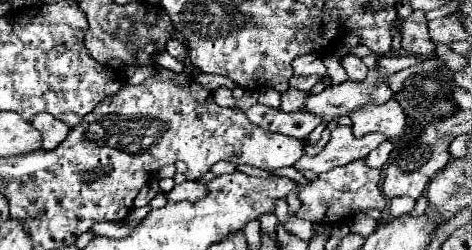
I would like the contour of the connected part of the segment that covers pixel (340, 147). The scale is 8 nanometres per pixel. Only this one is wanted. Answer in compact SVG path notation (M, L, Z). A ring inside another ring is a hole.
M339 125L331 131L331 141L325 145L325 149L317 157L303 155L299 159L299 169L307 169L307 171L313 171L319 175L319 173L329 171L331 167L347 165L357 159L365 159L383 141L385 141L385 137L379 133L357 139L349 133L349 127Z

